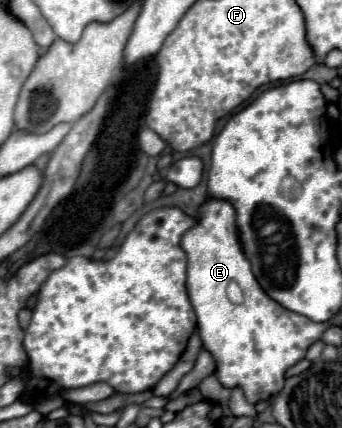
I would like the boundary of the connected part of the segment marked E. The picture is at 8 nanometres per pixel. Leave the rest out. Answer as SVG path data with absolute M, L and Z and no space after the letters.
M210 200L198 208L198 218L196 224L182 236L180 242L182 250L188 256L188 274L186 274L186 288L188 288L188 298L194 306L196 318L198 318L198 330L200 330L200 340L204 348L214 356L218 368L216 376L218 380L228 386L242 386L246 400L250 404L256 404L258 400L264 400L268 396L276 396L282 386L284 386L284 372L288 366L300 362L308 350L310 344L322 338L326 324L318 324L294 314L286 308L282 308L278 302L274 302L256 282L250 262L246 260L240 240L238 240L238 228L234 224L234 208L226 204L226 200Z

